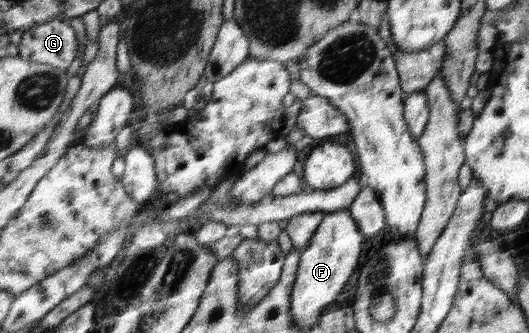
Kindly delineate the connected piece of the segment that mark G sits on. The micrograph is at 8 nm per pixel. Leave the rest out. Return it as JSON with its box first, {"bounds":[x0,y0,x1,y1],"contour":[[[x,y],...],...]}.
{"bounds":[19,17,80,70],"contour":[[[56,17],[25,31],[19,47],[21,56],[34,63],[50,64],[66,70],[78,58],[80,40],[71,19]]]}

